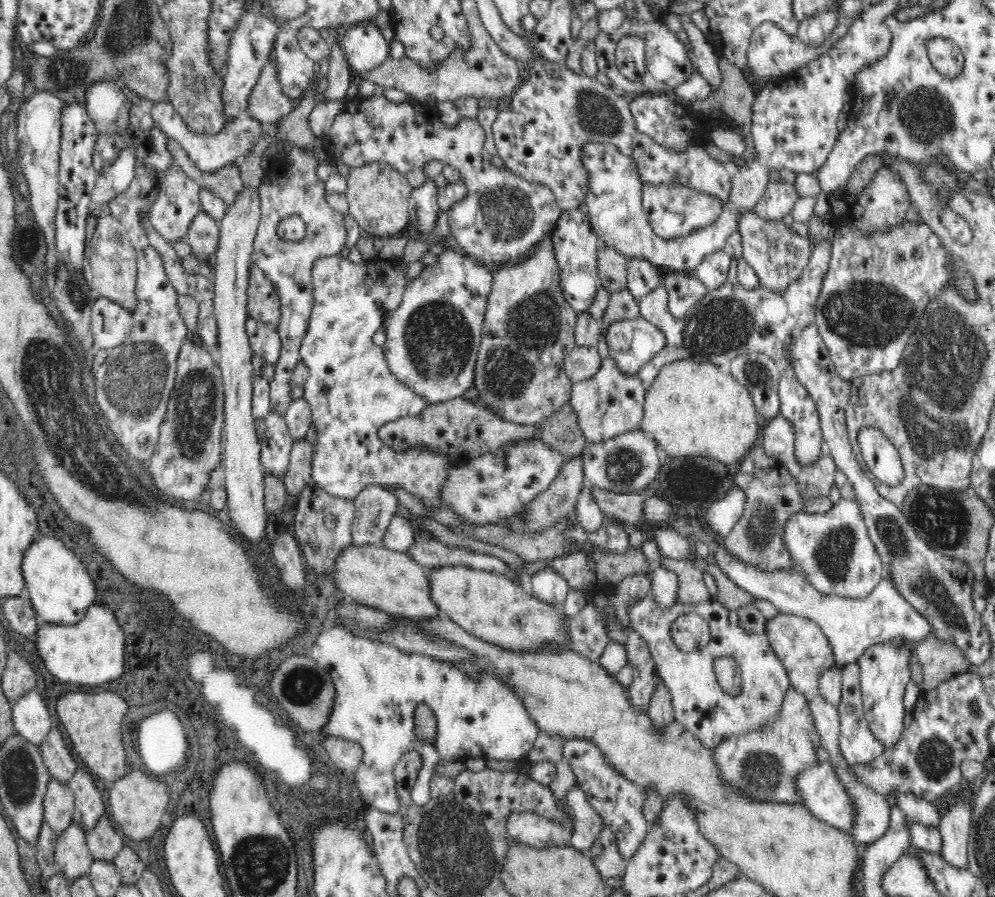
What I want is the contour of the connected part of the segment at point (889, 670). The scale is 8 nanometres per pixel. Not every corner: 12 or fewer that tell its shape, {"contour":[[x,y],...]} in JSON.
{"contour":[[909,642],[858,658],[872,735],[892,749],[904,730]]}

